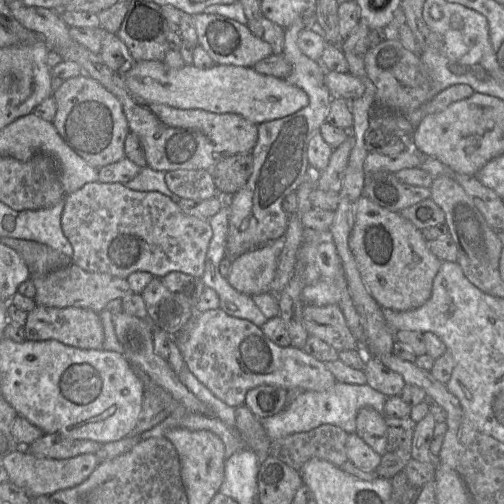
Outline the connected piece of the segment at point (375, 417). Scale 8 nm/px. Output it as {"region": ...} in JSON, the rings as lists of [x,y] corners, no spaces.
{"region":[[[362,407],[356,415],[356,434],[381,456],[387,446],[387,425],[384,413],[372,407]]]}

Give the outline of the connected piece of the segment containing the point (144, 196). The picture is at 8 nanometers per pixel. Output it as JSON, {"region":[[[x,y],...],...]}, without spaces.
{"region":[[[90,182],[64,197],[61,216],[63,234],[73,248],[72,262],[85,271],[127,278],[134,272],[149,272],[163,278],[170,272],[182,272],[202,278],[206,255],[213,236],[208,220],[186,215],[177,203],[156,191],[136,191],[125,184]]]}

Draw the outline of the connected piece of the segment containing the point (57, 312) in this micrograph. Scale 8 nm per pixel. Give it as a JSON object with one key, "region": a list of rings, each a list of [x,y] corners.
{"region":[[[36,306],[28,313],[24,330],[28,341],[57,340],[68,346],[91,350],[102,350],[104,343],[104,329],[99,314],[77,307]]]}

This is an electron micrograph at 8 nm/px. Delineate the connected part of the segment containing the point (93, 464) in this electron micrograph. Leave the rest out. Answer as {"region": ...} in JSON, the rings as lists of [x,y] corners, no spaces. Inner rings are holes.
{"region":[[[19,449],[5,456],[1,464],[9,475],[9,481],[24,489],[34,498],[72,488],[84,482],[97,468],[100,459],[96,453],[81,454],[68,459],[40,458],[29,453],[26,449]]]}

